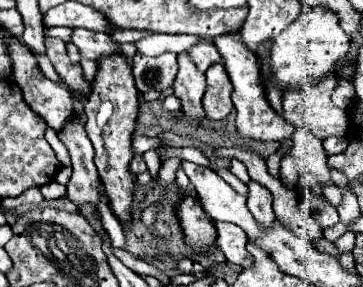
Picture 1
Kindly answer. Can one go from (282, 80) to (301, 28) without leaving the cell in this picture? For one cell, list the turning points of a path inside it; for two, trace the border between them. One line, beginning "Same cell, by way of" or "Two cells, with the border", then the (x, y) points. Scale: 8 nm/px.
Same cell, by way of (290, 71)

